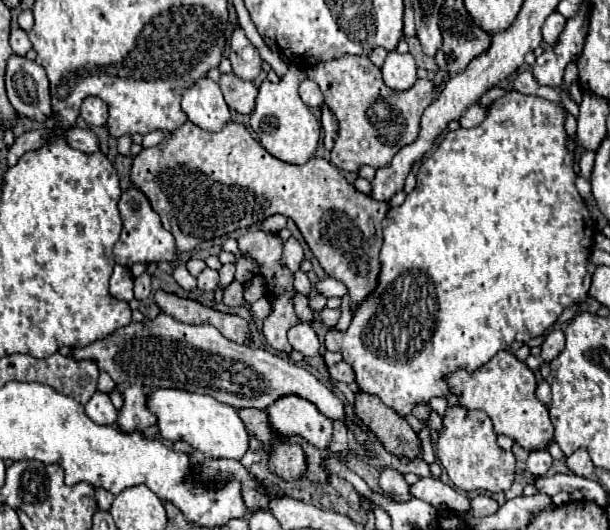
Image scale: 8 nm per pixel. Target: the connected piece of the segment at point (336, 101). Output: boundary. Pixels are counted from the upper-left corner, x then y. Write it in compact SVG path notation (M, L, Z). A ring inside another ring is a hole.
M344 55L328 63L318 63L308 71L308 77L318 83L324 93L324 103L338 119L338 139L330 161L342 171L358 171L362 165L384 167L392 161L400 147L412 143L420 131L420 115L434 101L436 87L428 79L418 79L406 91L392 91L382 81L378 67L368 57ZM366 137L366 147L362 139Z

